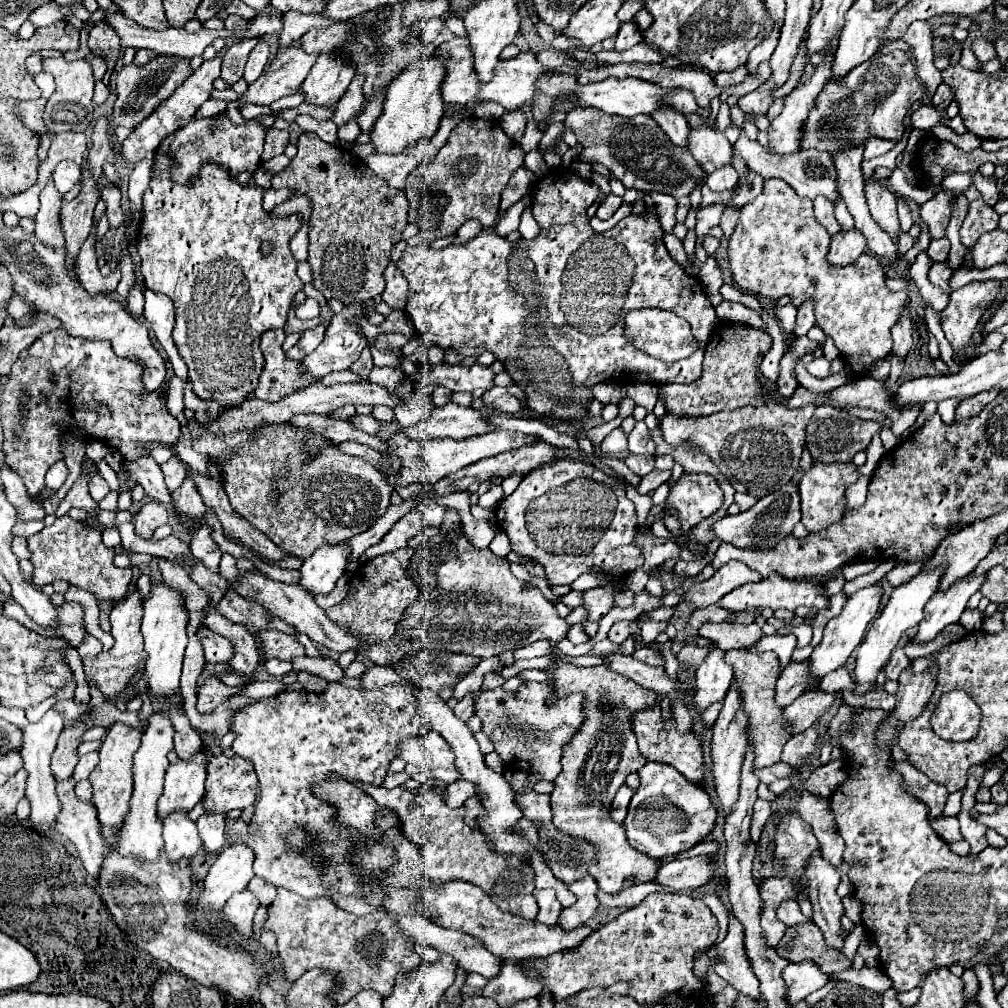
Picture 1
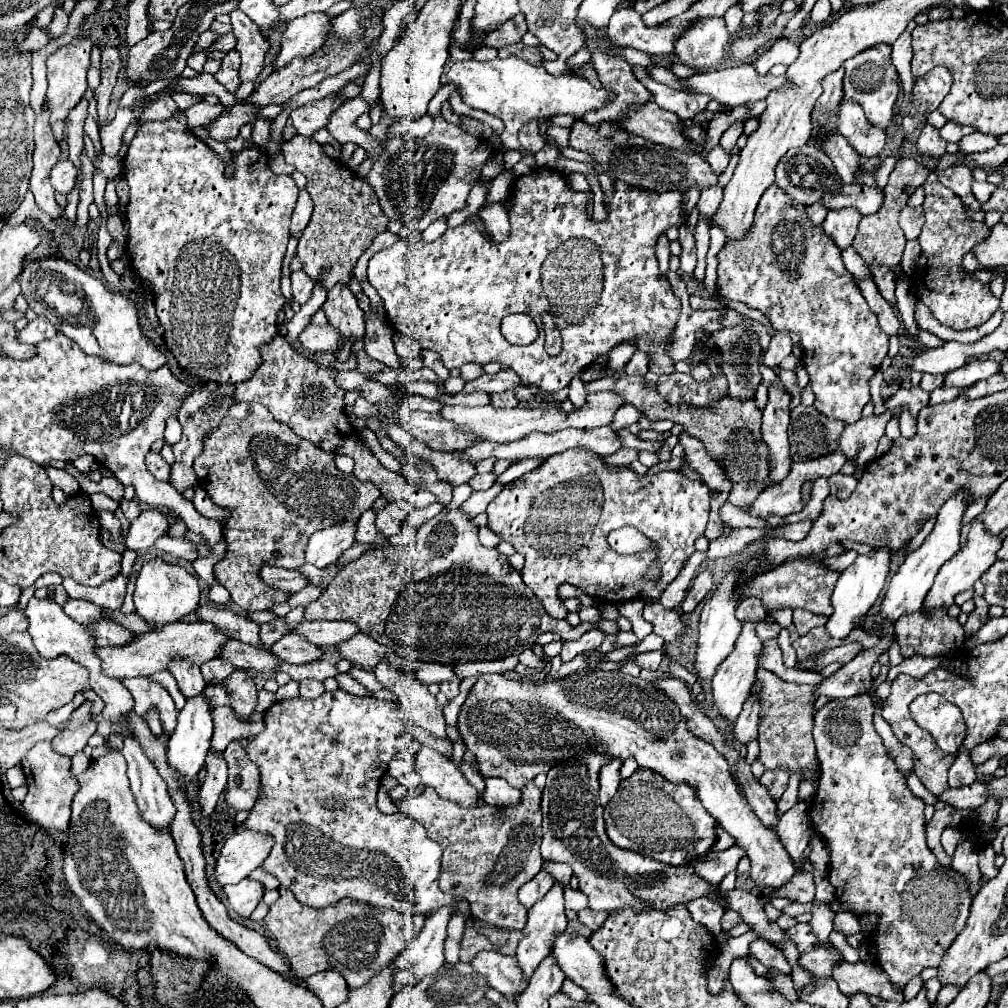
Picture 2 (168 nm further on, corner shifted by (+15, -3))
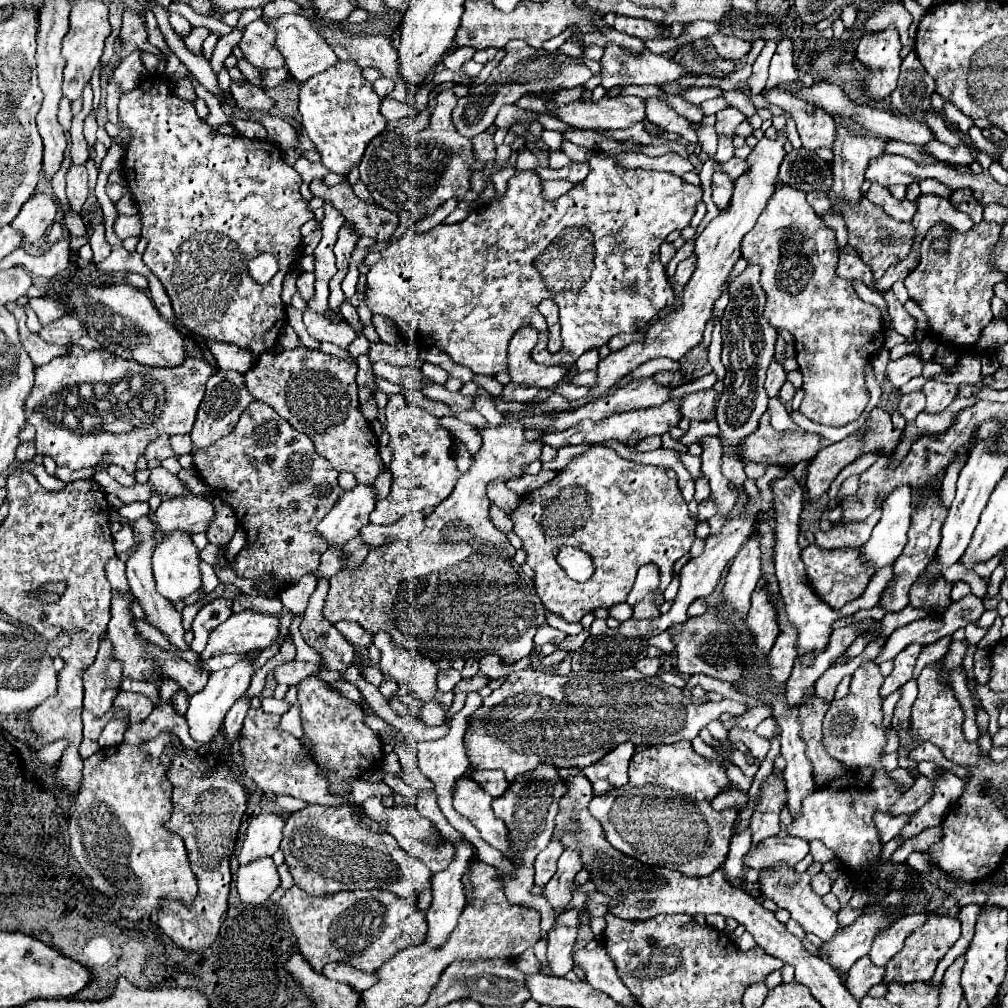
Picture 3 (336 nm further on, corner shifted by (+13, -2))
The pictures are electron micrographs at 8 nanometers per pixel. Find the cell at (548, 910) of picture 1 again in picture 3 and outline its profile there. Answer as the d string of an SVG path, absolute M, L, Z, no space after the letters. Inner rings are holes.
M552 838L550 844L546 846L546 850L542 850L538 856L536 856L536 862L534 862L534 868L536 868L536 878L534 882L538 886L546 886L546 882L550 882L550 878L554 876L554 870L556 870L556 862L562 854L562 844L558 838Z

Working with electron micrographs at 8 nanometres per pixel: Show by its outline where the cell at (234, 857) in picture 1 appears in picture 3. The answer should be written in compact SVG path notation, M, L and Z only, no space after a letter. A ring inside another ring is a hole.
M262 812L258 814L246 832L246 840L240 848L238 862L248 864L260 856L272 856L282 840L282 828L286 820L278 812Z

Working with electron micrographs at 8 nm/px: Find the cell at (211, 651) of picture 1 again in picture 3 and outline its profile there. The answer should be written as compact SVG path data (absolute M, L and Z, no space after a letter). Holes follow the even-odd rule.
M292 660L288 664L282 664L274 670L274 676L276 676L276 682L280 684L288 684L288 686L298 686L298 682L302 682L304 678L310 678L318 672L318 666L316 664L310 664L310 662L298 662L298 660Z

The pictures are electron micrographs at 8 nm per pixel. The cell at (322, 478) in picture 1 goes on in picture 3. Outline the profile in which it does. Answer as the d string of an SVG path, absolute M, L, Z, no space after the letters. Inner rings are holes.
M254 400L240 416L236 428L214 442L206 450L198 450L194 456L194 468L200 478L234 508L240 526L246 532L246 546L234 558L232 568L242 578L254 578L268 594L278 594L286 582L298 582L304 574L318 568L318 558L327 550L327 543L316 531L318 522L330 512L330 508L342 496L338 486L338 472L316 454L312 440L292 428L270 406Z

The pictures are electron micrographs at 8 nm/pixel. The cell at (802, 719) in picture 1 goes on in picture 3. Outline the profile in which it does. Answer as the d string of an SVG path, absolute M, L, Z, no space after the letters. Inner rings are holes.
M968 594L960 602L952 602L948 610L936 618L924 618L918 622L910 622L898 630L894 630L882 654L876 658L876 662L884 660L894 660L908 644L918 642L918 644L934 644L936 640L944 636L952 636L958 628L966 628L968 624L976 624L984 612L984 602L982 598Z

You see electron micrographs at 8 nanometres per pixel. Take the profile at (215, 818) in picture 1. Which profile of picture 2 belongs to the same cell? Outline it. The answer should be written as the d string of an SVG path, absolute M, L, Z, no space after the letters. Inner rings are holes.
M210 755L206 757L206 767L208 767L208 775L206 775L206 781L200 789L200 795L198 795L198 805L202 809L202 815L208 817L214 813L216 809L216 803L220 799L220 793L226 785L226 761L222 759L222 755Z

